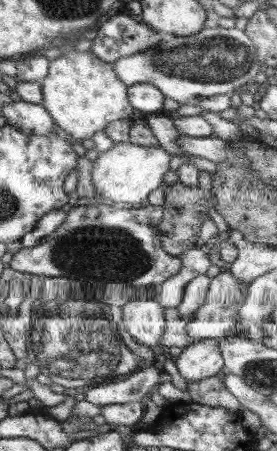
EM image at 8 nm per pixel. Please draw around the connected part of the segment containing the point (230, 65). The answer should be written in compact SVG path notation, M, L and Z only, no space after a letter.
M202 28L196 35L174 37L162 35L162 42L148 50L118 58L111 64L118 80L129 89L135 84L148 83L180 105L196 105L202 99L230 95L232 89L246 85L260 71L256 45L244 31L236 28Z

